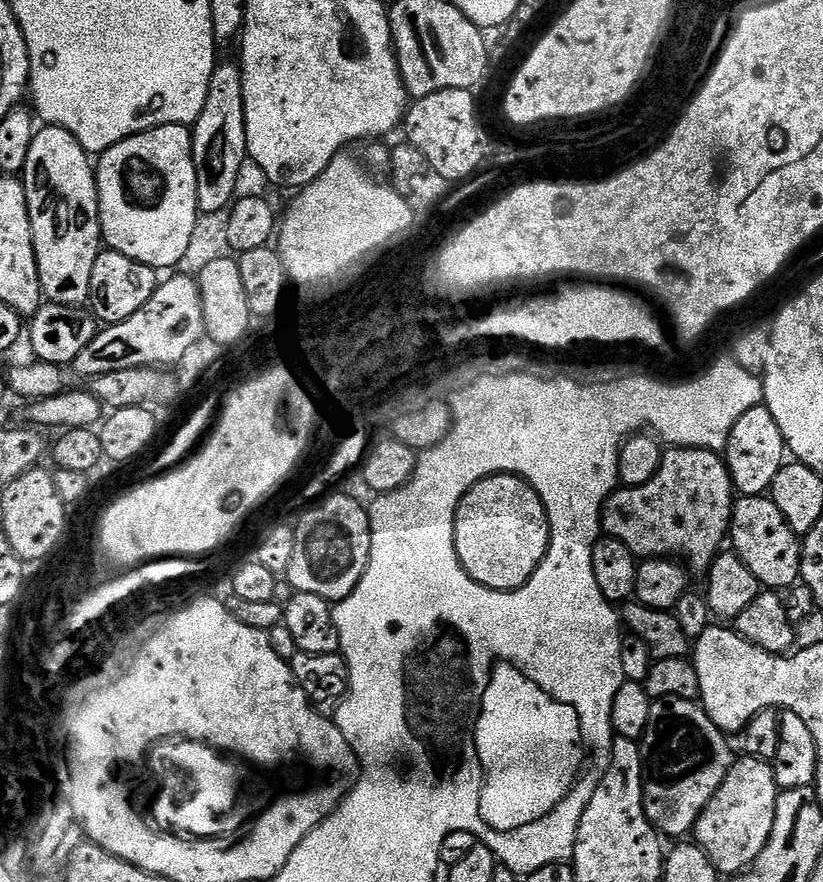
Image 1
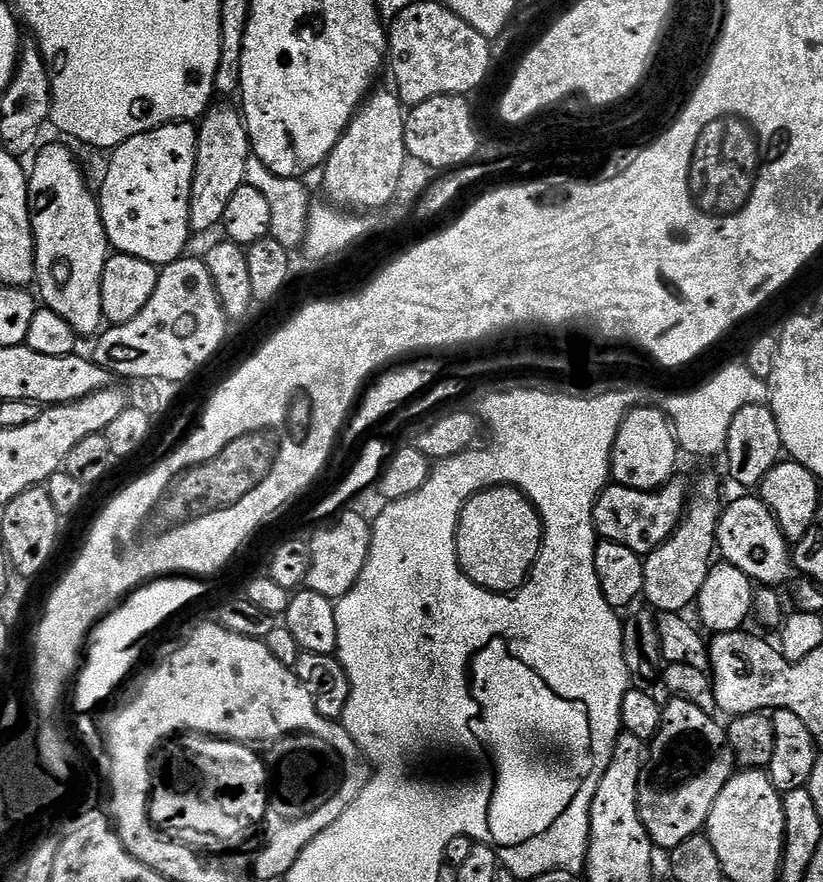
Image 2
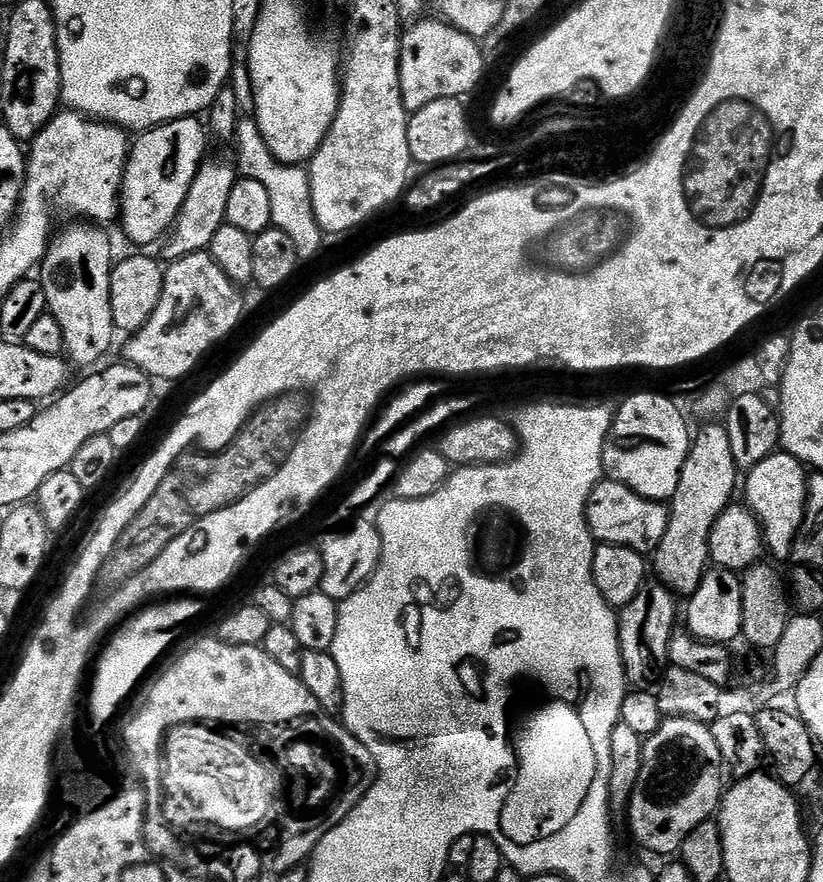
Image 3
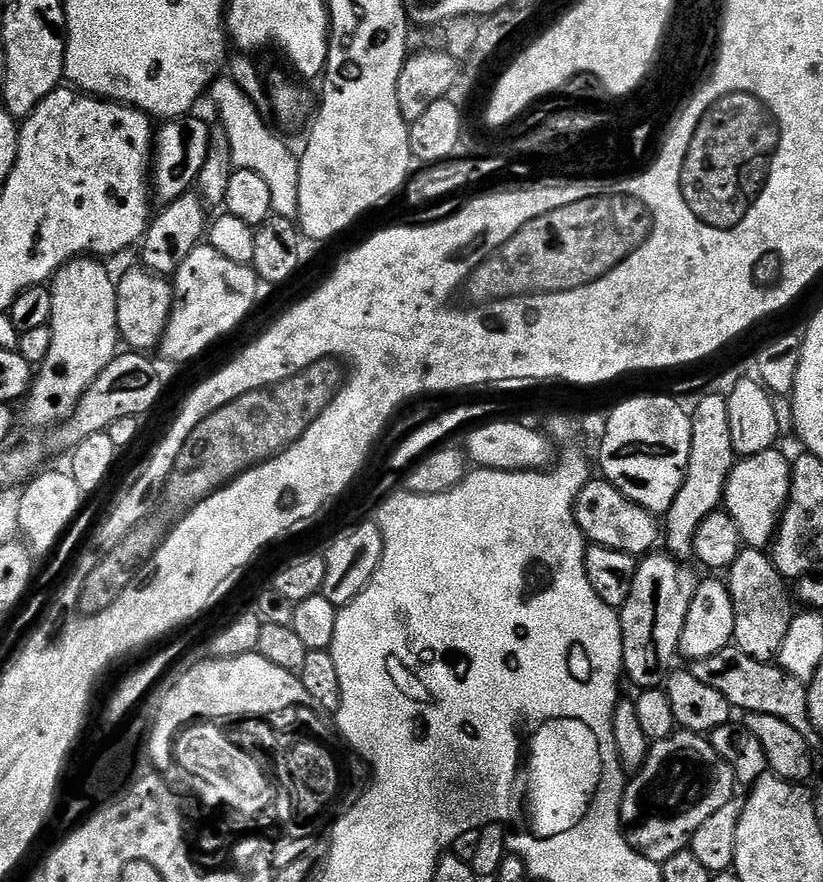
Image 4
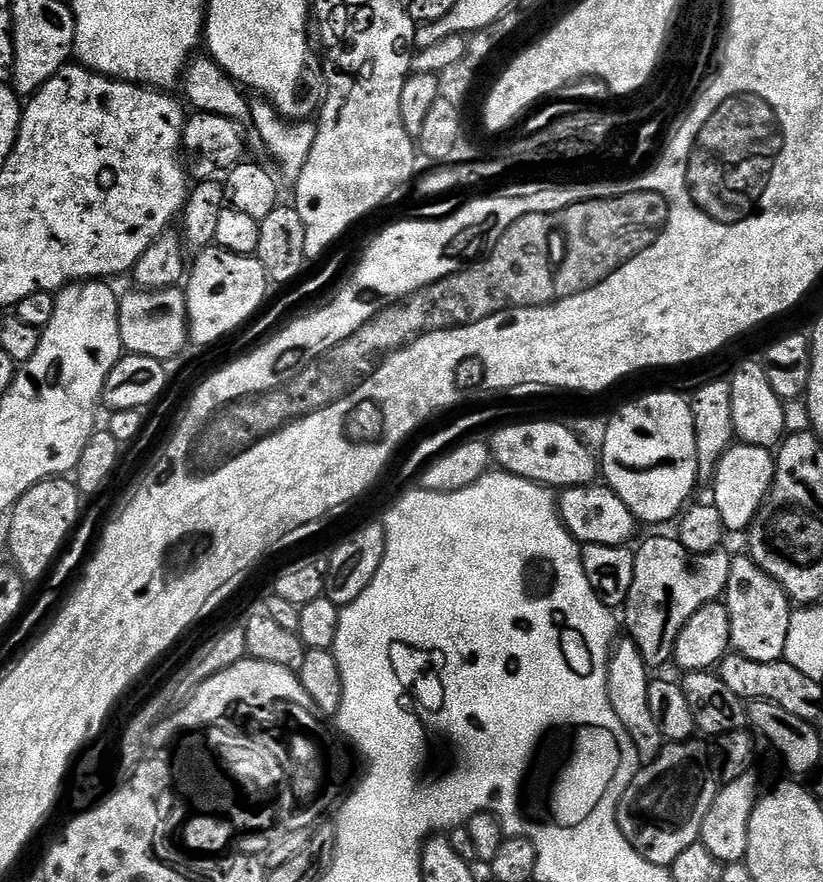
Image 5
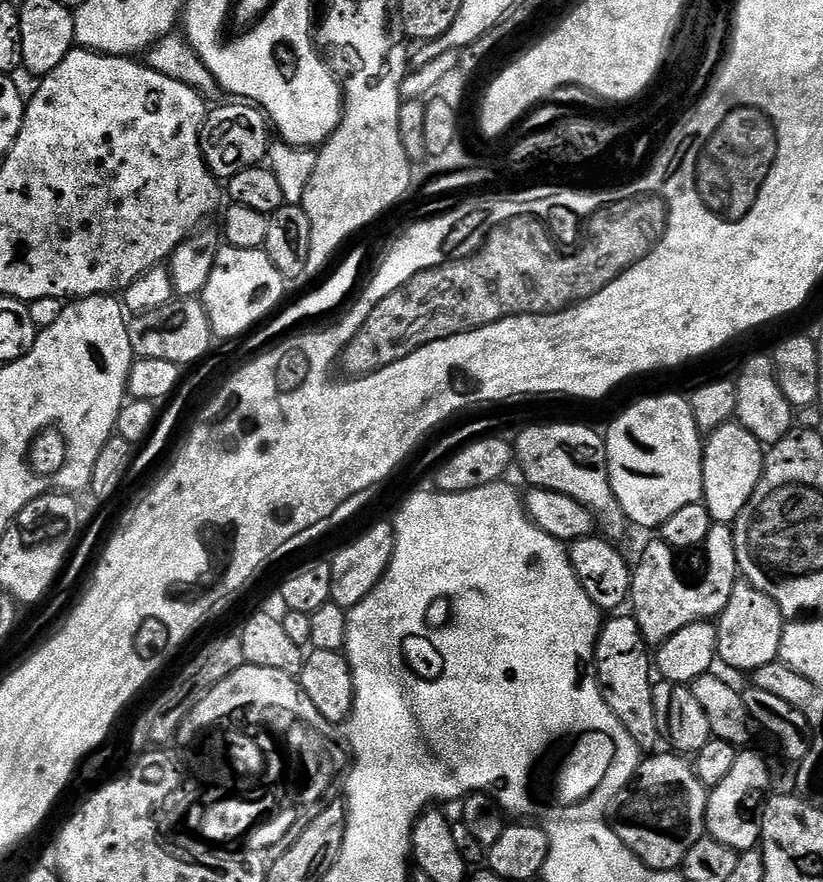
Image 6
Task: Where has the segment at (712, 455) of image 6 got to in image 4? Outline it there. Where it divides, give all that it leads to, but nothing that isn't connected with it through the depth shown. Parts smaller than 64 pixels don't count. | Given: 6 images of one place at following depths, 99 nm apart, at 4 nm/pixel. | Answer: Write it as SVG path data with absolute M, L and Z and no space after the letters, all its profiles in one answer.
M779 447L767 448L762 450L762 454L737 459L726 482L723 511L734 518L741 538L750 548L764 550L771 545L776 538L776 529L780 527L780 517L788 504L788 495L792 489L792 464L780 451Z

